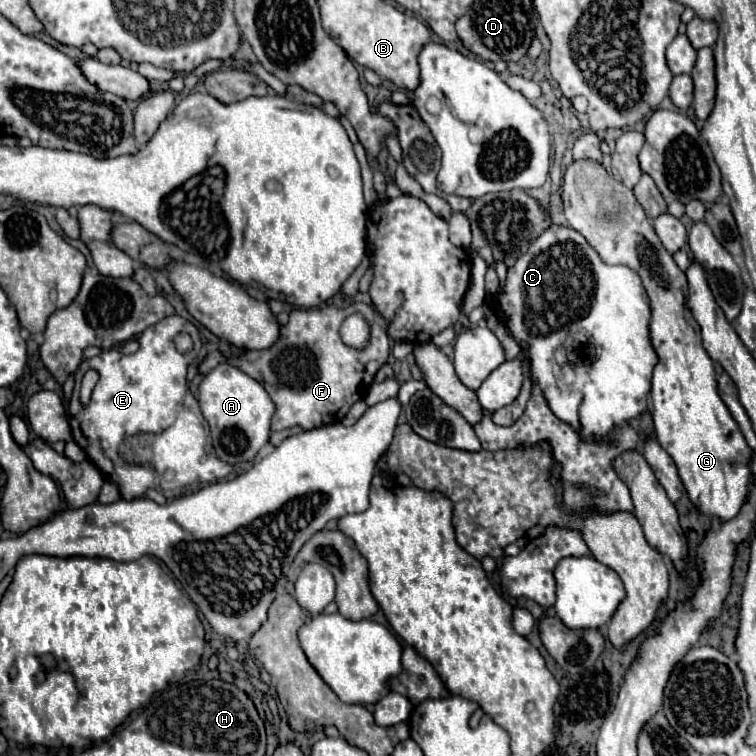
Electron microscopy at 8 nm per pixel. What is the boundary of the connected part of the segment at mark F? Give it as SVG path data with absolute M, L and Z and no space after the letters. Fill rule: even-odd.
M352 302L346 308L336 308L332 304L306 308L306 310L292 310L288 324L280 326L280 338L266 350L242 350L240 354L224 356L220 350L210 352L204 362L198 366L198 372L204 376L220 362L228 362L246 374L266 376L262 386L270 394L276 404L276 414L272 418L272 430L286 430L300 426L302 430L312 430L318 426L342 422L348 414L350 406L366 396L370 390L376 372L380 366L386 364L390 356L388 346L388 330L390 322L378 314L372 304ZM360 312L368 318L372 328L370 344L364 350L354 350L340 340L340 324L346 316Z

